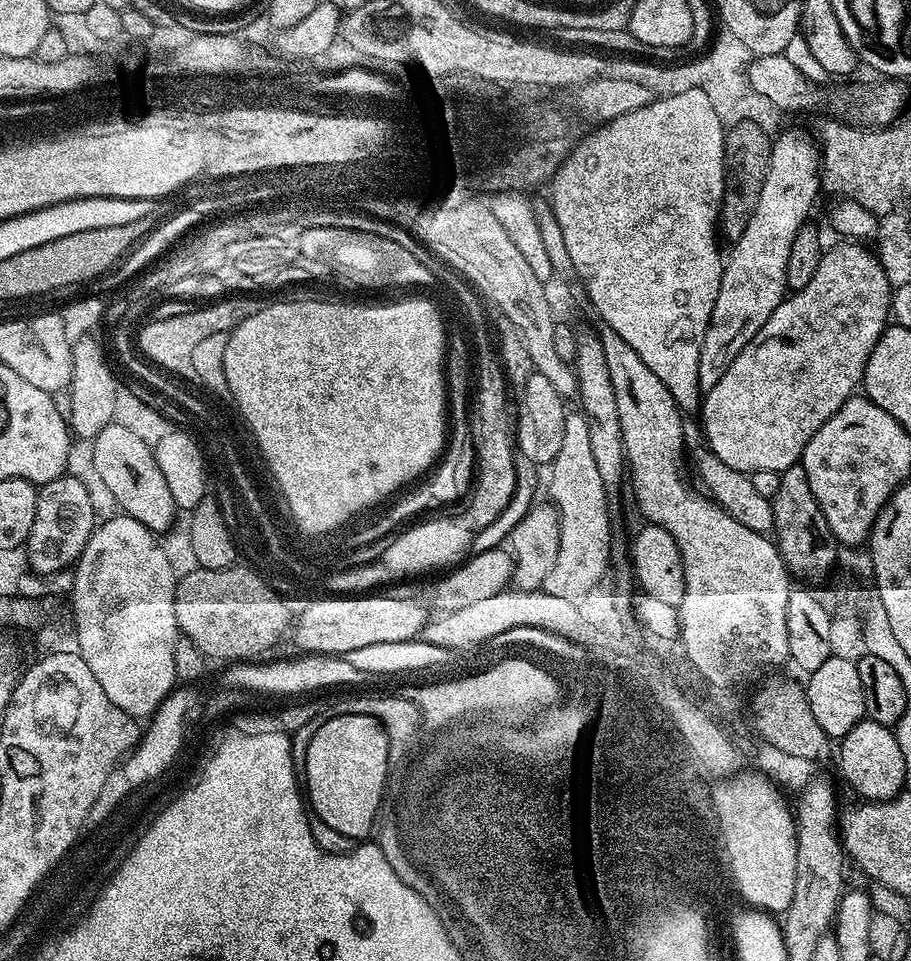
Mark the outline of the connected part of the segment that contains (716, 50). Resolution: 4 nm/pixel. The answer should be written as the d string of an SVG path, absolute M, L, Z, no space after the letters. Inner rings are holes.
M721 27L711 46L698 58L690 63L676 66L662 66L660 64L646 64L636 62L637 59L629 59L626 77L630 82L645 86L652 96L669 97L671 94L682 94L683 91L702 89L707 98L713 103L714 112L726 126L736 124L747 117L748 112L748 82L747 67L750 53L745 43L732 38L730 30ZM703 56L703 57L702 57Z

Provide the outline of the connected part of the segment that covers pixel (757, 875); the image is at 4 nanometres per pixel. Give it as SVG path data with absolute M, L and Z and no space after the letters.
M748 776L740 777L727 788L719 788L716 792L716 803L719 804L716 819L722 822L727 833L726 850L736 868L744 895L758 903L765 912L783 914L794 898L798 850L793 809L775 786L772 780L765 782L757 776Z

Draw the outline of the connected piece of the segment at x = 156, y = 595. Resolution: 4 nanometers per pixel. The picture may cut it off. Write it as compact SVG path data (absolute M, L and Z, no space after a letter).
M123 514L109 516L97 523L72 574L70 616L76 628L80 657L118 710L137 718L151 717L178 684L174 670L174 646L178 639L174 618L177 577L171 572L161 541L134 518Z

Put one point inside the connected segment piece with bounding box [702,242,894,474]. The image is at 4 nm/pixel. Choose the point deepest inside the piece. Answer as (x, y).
(809, 359)

